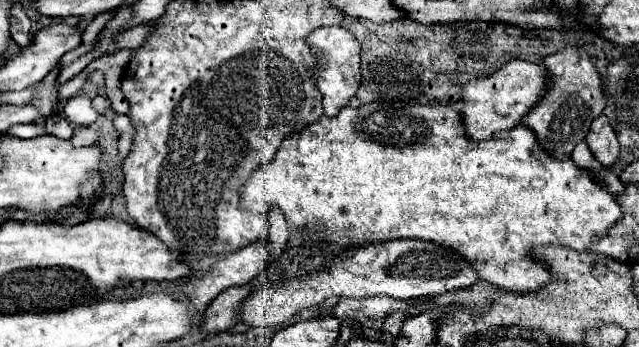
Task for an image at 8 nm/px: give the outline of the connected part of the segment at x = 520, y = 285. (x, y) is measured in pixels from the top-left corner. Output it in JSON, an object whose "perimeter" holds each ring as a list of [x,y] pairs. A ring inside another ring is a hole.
{"perimeter":[[[367,103],[367,105],[359,105],[359,107],[343,107],[339,111],[339,115],[333,119],[323,115],[317,123],[307,125],[297,133],[291,133],[281,143],[275,157],[269,163],[261,165],[257,171],[253,171],[253,175],[249,177],[249,181],[243,187],[241,197],[243,197],[241,207],[245,207],[247,211],[257,211],[257,215],[267,215],[271,211],[271,207],[279,207],[293,231],[305,229],[303,235],[317,237],[319,241],[327,241],[327,243],[333,243],[337,247],[359,247],[363,243],[377,243],[377,241],[381,243],[381,241],[389,241],[389,239],[423,239],[423,241],[443,245],[443,247],[459,253],[465,261],[469,261],[469,265],[473,267],[473,271],[477,273],[479,279],[483,279],[491,285],[497,285],[501,289],[507,289],[507,291],[537,291],[537,285],[547,285],[553,279],[553,275],[545,267],[537,265],[531,259],[531,255],[529,255],[531,247],[543,245],[543,243],[557,243],[557,245],[573,247],[577,251],[585,251],[587,245],[593,243],[593,239],[603,237],[611,229],[611,225],[615,225],[623,215],[613,193],[599,187],[593,181],[593,177],[587,171],[579,169],[571,159],[559,161],[559,159],[553,159],[543,149],[539,149],[537,139],[533,137],[533,131],[529,131],[527,127],[517,125],[511,131],[497,133],[489,141],[471,143],[465,137],[461,117],[449,105],[393,107],[393,105],[385,105],[385,103]]]}

